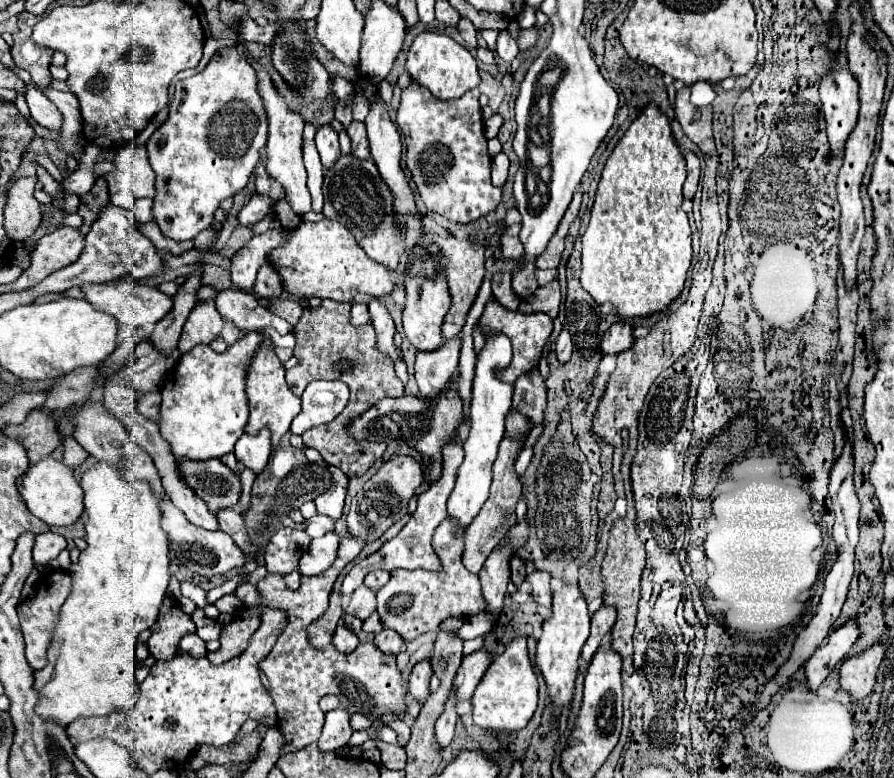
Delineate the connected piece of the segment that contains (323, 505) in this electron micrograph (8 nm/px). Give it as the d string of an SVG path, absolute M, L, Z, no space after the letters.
M330 466L330 471L332 471L332 489L319 495L314 502L318 513L328 515L332 519L340 519L345 505L349 479L337 467Z

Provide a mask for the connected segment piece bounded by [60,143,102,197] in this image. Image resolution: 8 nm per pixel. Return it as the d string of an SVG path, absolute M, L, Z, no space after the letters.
M92 143L86 145L86 153L84 153L84 159L80 161L80 167L72 175L68 175L60 181L60 197L64 197L66 193L74 193L80 197L92 189L92 185L96 181L96 177L92 175L92 167L96 163L98 151L102 151L102 149Z

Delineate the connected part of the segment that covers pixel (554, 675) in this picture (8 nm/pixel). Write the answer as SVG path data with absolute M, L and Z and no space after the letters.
M564 583L558 591L554 591L552 617L546 619L542 625L542 635L538 639L538 653L536 653L536 665L544 675L544 681L548 685L548 695L554 703L556 715L570 709L576 675L578 675L578 659L580 659L582 645L588 639L588 631L590 631L590 615L588 615L588 605L584 595L576 585Z

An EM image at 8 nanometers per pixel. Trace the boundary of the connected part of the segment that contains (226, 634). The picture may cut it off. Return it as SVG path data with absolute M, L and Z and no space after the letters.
M242 605L234 619L222 627L220 631L220 649L208 653L208 659L214 665L220 665L232 657L238 657L250 643L250 637L260 627L262 611L260 607L246 607Z

